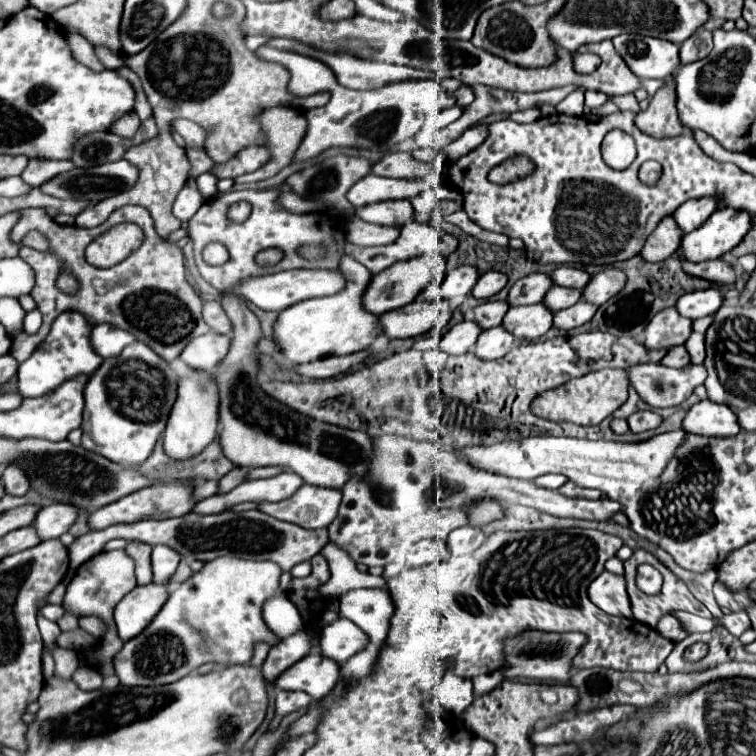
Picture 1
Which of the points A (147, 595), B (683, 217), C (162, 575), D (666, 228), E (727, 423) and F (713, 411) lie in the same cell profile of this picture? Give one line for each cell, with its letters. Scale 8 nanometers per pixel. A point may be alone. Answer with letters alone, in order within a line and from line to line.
A
B
C
D
E F

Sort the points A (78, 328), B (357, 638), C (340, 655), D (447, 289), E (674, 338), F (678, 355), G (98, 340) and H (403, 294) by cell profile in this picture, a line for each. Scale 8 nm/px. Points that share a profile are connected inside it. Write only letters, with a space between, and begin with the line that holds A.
A
B C
D
E
F
G
H

